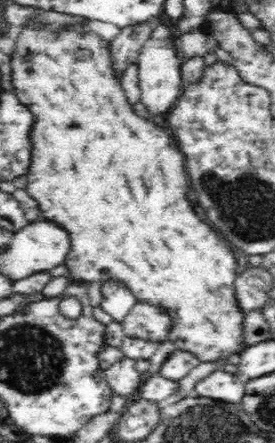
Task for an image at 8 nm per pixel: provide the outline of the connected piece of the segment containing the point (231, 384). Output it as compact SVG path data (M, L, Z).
M220 368L211 374L207 374L205 378L201 378L195 384L193 395L216 398L233 404L242 402L241 398L245 394L244 379L229 372L223 372L223 370Z

